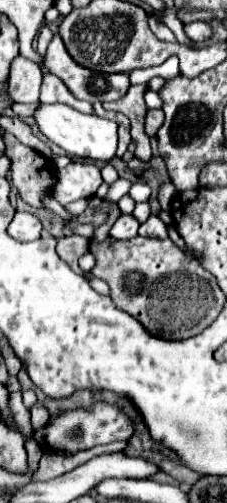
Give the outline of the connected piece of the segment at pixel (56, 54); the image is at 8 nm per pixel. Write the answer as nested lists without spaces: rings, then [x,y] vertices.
[[[53,36],[47,48],[47,70],[59,76],[69,92],[87,102],[111,102],[119,100],[129,90],[129,74],[97,74],[77,66],[73,58],[69,58],[59,36]]]

